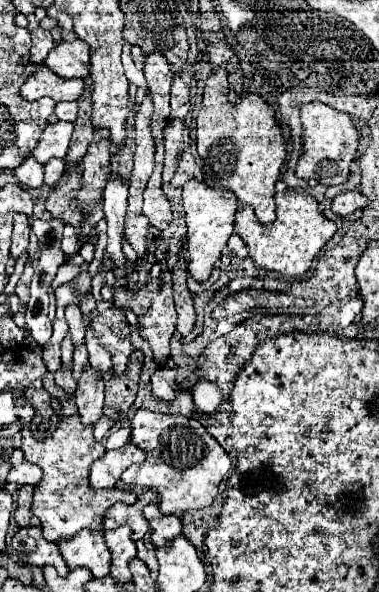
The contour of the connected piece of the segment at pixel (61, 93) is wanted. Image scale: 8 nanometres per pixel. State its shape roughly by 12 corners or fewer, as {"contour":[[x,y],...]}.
{"contour":[[42,65],[22,85],[24,99],[76,101],[82,79],[64,79]]}

